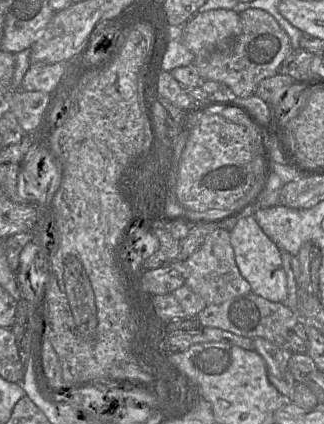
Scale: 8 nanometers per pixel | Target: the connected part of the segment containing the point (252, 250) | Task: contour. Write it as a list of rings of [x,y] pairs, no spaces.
[[[254,216],[238,219],[230,230],[230,243],[237,267],[243,278],[250,283],[251,291],[270,301],[284,303],[288,296],[288,288],[280,248],[266,235]]]

